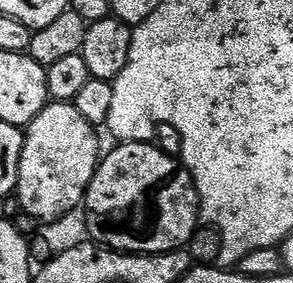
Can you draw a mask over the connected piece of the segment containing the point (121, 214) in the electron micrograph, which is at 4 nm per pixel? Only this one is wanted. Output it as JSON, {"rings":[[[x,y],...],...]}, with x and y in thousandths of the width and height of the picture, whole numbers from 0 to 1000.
{"rings":[[[410,502],[392,519],[345,562],[287,689],[280,735],[300,746],[300,820],[317,834],[304,837],[331,866],[427,898],[638,880],[689,777],[683,693],[638,594],[519,502]]]}

